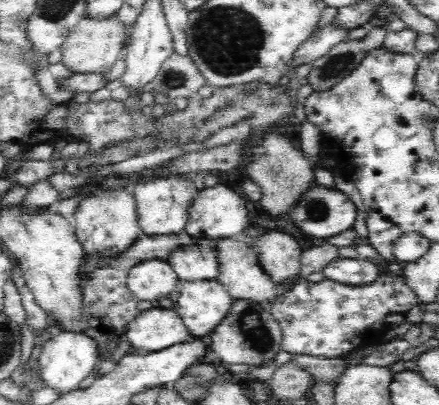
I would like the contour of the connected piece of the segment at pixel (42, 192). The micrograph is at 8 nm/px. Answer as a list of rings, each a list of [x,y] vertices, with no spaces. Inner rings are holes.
[[[49,177],[42,178],[30,185],[28,194],[20,202],[18,208],[19,216],[34,216],[40,212],[46,212],[49,208],[54,209],[58,201],[59,192],[50,182]]]

